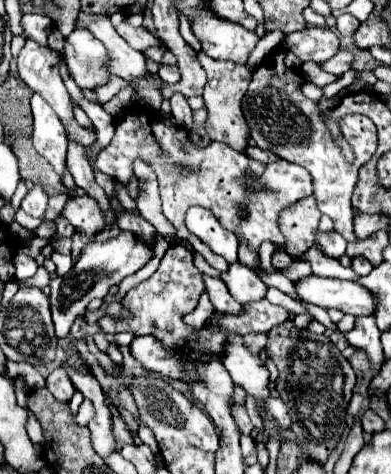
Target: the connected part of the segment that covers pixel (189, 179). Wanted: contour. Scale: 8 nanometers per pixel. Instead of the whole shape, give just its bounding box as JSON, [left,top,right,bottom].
[96,110,312,272]

